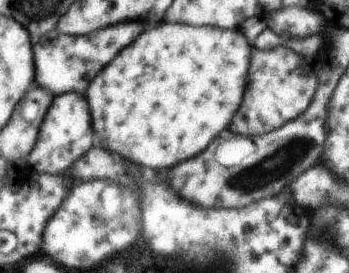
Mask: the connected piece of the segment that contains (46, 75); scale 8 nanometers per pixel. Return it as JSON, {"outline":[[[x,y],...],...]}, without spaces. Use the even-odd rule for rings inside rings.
{"outline":[[[121,22],[120,25],[108,26],[87,36],[59,34],[55,30],[43,34],[35,46],[37,86],[53,90],[55,96],[68,92],[85,96],[87,82],[91,82],[97,72],[103,70],[103,66],[107,66],[123,48],[127,48],[135,38],[139,38],[143,31],[141,22]]]}

